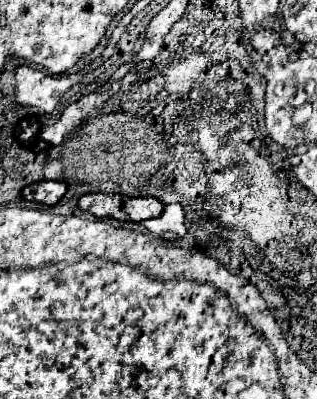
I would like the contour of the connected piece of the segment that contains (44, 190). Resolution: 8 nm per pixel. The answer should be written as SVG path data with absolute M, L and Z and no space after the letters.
M38 181L22 189L22 197L26 201L36 201L44 205L54 205L66 193L66 185L62 181Z

